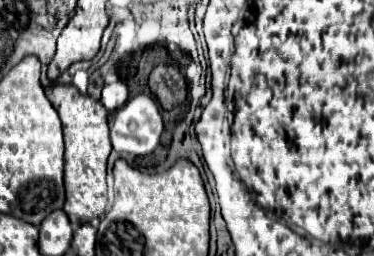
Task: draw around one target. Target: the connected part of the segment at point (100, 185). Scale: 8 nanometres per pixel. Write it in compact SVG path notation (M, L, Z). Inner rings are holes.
M49 85L45 87L45 95L55 105L63 123L64 185L67 191L63 211L77 227L89 223L93 217L101 217L107 205L107 157L111 153L107 109L99 101L93 101L89 95L83 95L73 85Z

